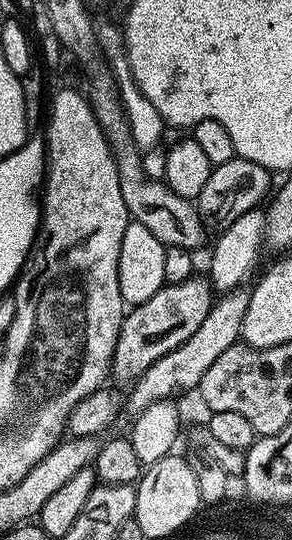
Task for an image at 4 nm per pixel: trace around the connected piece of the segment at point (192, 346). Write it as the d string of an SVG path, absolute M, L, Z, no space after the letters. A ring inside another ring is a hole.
M244 285L223 292L213 302L210 313L206 313L206 321L198 325L198 329L185 343L178 345L178 349L158 357L154 365L147 367L138 376L135 380L136 388L132 391L132 399L130 395L130 407L133 407L133 412L139 413L142 409L146 409L146 405L158 399L169 399L175 396L175 391L188 391L191 387L192 390L199 388L202 373L206 373L206 369L210 369L210 365L214 365L214 361L218 361L218 357L222 357L226 349L241 342L240 330L242 321L246 321L246 308L250 305L251 296L251 290Z

